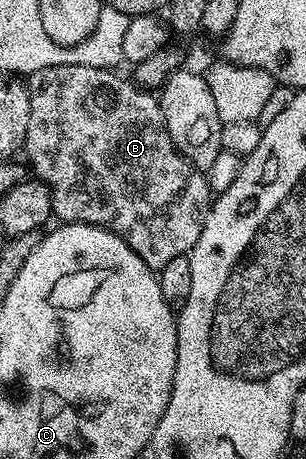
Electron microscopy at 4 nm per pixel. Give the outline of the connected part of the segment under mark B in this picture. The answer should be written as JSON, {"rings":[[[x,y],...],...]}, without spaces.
{"rings":[[[55,66],[42,68],[27,75],[26,85],[30,92],[30,129],[26,132],[24,150],[28,154],[27,165],[32,165],[31,173],[45,182],[52,193],[52,213],[61,223],[81,222],[91,226],[101,226],[104,230],[114,232],[145,262],[152,271],[159,272],[174,260],[174,256],[188,254],[198,244],[198,236],[202,236],[202,228],[206,224],[206,216],[212,209],[214,195],[208,187],[205,171],[196,169],[188,159],[180,155],[176,145],[170,140],[168,129],[164,123],[164,114],[155,93],[136,85],[135,81],[119,78],[115,69],[82,68],[81,66]]]}

